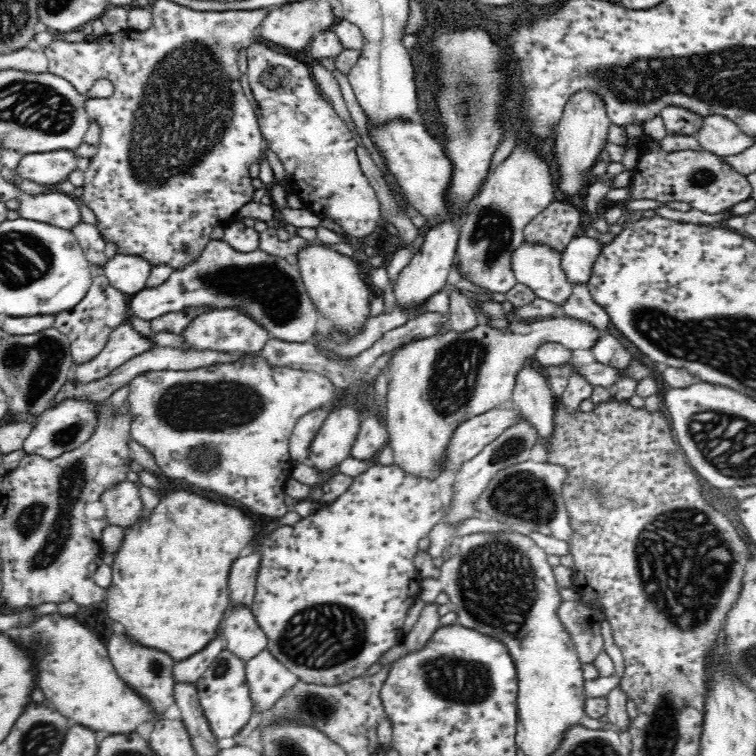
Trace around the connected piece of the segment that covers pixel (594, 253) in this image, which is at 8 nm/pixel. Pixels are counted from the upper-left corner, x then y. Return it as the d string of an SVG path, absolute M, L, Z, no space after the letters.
M579 233L562 252L561 268L573 283L584 282L590 278L594 261L599 257L604 243L598 239Z

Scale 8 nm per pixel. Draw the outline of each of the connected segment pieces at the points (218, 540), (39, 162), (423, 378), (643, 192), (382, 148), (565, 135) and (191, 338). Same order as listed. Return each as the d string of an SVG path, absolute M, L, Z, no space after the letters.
M172 490L160 496L156 508L124 527L124 540L113 554L112 584L107 588L106 612L126 628L126 634L144 646L167 652L181 661L200 652L214 638L230 603L231 564L260 531L240 508L214 502L190 490Z
M42 152L21 158L10 175L17 183L30 180L36 184L52 185L67 180L68 174L77 168L73 152Z
M560 314L539 321L523 324L511 322L503 331L480 322L463 335L456 335L453 330L438 332L432 337L416 338L396 350L388 362L390 381L386 397L386 424L388 424L389 445L394 463L410 474L434 480L438 476L438 458L444 452L448 438L460 424L474 416L489 412L513 396L515 381L528 360L534 358L536 350L544 343L560 343L572 351L590 351L606 335L607 331Z
M644 134L641 156L632 171L630 184L626 187L626 200L650 199L660 202L686 202L692 209L718 214L731 209L738 202L751 198L752 187L742 173L724 163L712 152L684 150L668 152L662 149L661 140L655 140Z
M367 118L366 134L382 156L390 172L399 182L409 203L427 218L444 215L446 213L446 195L444 194L446 194L446 188L452 180L452 161L446 156L440 140L434 140L430 136L426 125L422 122L404 120L403 118L392 118L386 122L371 122Z
M589 88L582 90L570 96L570 100L565 104L562 118L557 122L558 133L556 134L556 160L560 178L556 183L556 188L564 196L572 196L582 188L582 174L594 166L599 160L600 151L610 139L609 128L611 125L606 103L599 94L596 94Z
M239 308L214 309L197 316L182 332L184 349L194 351L216 350L228 353L258 353L271 338L269 332L249 314Z

